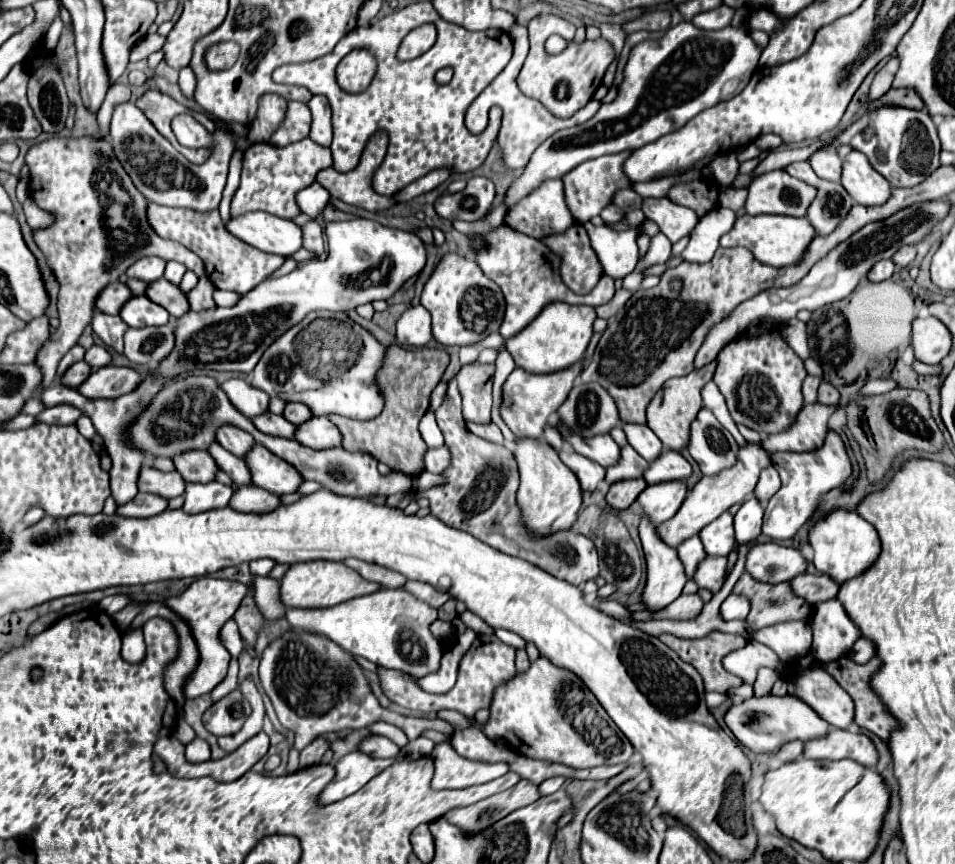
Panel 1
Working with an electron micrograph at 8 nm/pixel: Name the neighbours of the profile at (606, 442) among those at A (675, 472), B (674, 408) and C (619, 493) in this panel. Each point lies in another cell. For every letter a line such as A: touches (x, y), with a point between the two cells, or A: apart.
A: apart
B: apart
C: apart

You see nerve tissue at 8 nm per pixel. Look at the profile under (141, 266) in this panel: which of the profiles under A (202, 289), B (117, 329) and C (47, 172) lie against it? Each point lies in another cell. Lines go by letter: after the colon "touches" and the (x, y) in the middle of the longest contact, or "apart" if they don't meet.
A: apart
B: apart
C: touches (145, 257)

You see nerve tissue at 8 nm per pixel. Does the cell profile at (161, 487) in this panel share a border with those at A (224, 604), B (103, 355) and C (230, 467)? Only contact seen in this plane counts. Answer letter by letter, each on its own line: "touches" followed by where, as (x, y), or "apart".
A: apart
B: apart
C: apart

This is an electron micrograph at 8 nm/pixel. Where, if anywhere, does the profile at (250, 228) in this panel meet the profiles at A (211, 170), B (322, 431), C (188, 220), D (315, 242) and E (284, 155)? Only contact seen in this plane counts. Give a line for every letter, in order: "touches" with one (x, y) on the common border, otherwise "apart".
A: apart
B: apart
C: touches (250, 244)
D: touches (302, 236)
E: touches (265, 212)

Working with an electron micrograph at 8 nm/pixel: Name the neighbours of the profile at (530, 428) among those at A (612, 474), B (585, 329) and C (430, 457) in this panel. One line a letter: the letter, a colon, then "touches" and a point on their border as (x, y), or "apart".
A: apart
B: touches (549, 373)
C: apart

